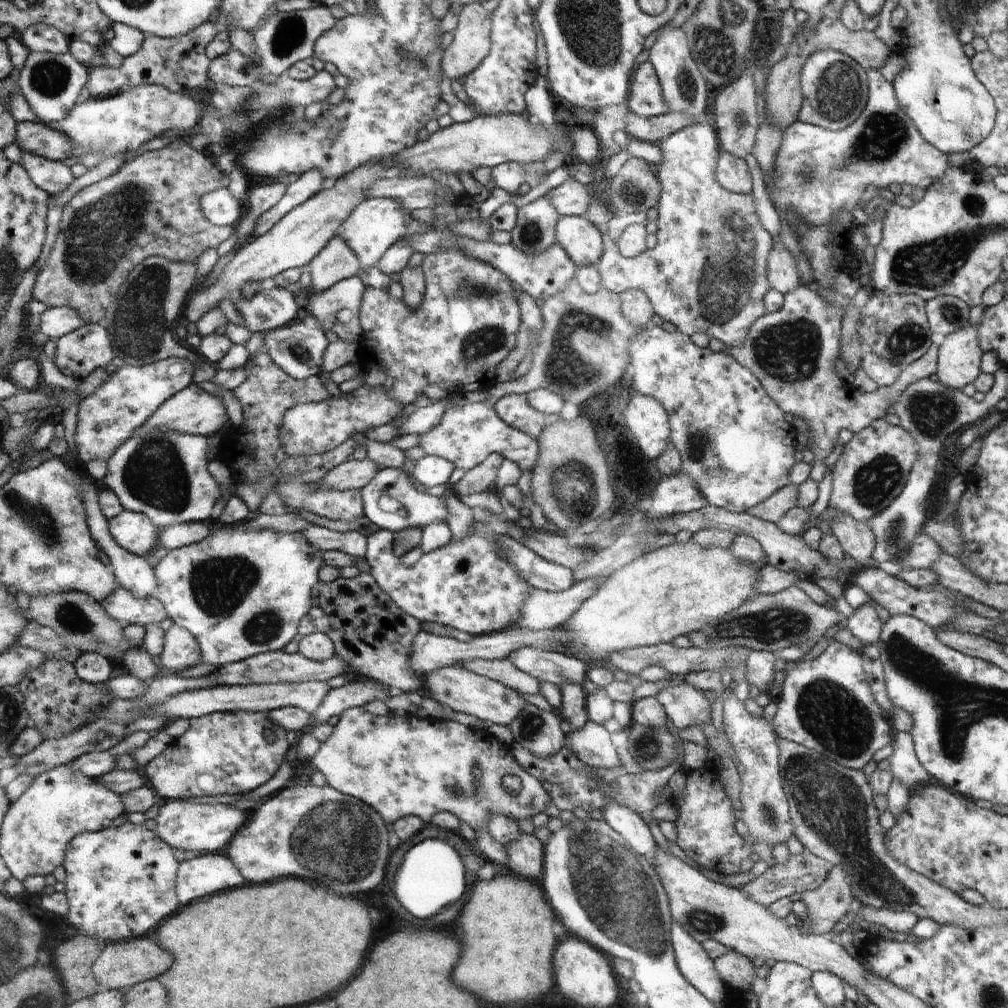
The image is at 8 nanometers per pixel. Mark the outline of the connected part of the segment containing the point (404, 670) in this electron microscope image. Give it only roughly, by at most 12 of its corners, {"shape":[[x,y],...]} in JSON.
{"shape":[[370,573],[316,600],[348,667],[411,696],[422,624]]}

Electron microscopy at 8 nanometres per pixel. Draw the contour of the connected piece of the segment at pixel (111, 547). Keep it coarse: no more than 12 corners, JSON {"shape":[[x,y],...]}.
{"shape":[[94,482],[83,498],[89,525],[109,554],[120,584],[138,598],[156,596],[159,580],[147,557],[124,548],[111,531]]}

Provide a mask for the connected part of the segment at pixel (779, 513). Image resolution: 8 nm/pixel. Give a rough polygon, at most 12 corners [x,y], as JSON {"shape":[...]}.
{"shape":[[794,483],[757,504],[750,512],[778,523],[797,506]]}

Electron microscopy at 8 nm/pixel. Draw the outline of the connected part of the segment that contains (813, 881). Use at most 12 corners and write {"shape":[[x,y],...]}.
{"shape":[[808,849],[740,886],[766,907],[817,889],[832,863]]}

